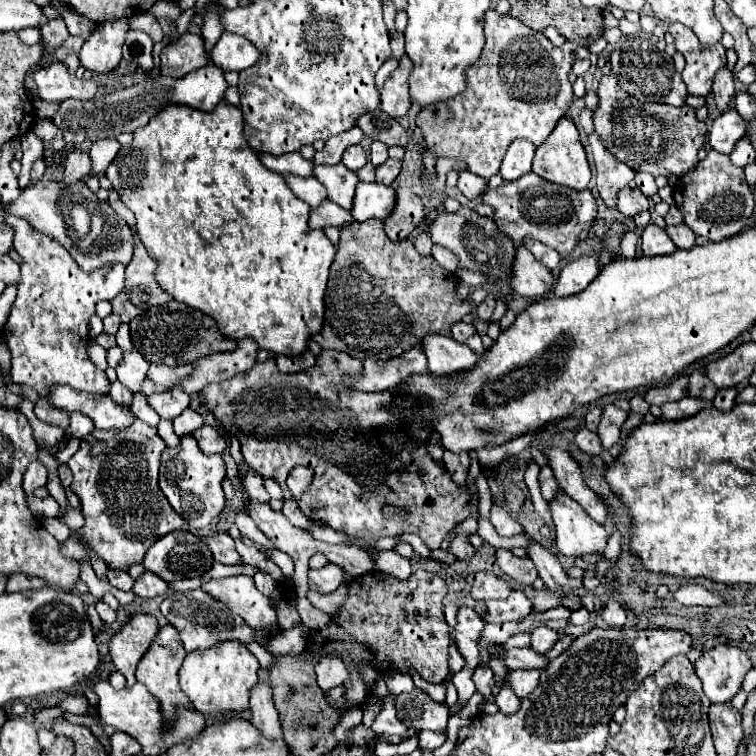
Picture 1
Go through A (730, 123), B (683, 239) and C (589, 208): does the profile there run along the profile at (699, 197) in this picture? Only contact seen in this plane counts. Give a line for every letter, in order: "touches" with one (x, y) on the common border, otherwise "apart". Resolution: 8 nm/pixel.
A: touches (720, 152)
B: touches (689, 228)
C: apart

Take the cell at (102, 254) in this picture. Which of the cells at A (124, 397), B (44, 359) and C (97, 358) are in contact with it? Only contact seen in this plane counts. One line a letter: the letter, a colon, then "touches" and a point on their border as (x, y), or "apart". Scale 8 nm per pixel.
A: apart
B: touches (62, 244)
C: apart

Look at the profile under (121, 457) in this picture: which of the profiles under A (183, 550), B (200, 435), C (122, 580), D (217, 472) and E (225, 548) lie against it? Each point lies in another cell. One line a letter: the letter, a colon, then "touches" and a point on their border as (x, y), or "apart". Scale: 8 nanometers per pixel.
A: touches (159, 540)
B: apart
C: touches (117, 569)
D: touches (164, 493)
E: apart

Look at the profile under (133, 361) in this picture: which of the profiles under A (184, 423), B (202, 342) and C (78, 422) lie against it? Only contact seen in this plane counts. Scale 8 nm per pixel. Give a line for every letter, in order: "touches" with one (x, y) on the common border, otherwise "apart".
A: apart
B: touches (142, 355)
C: apart

